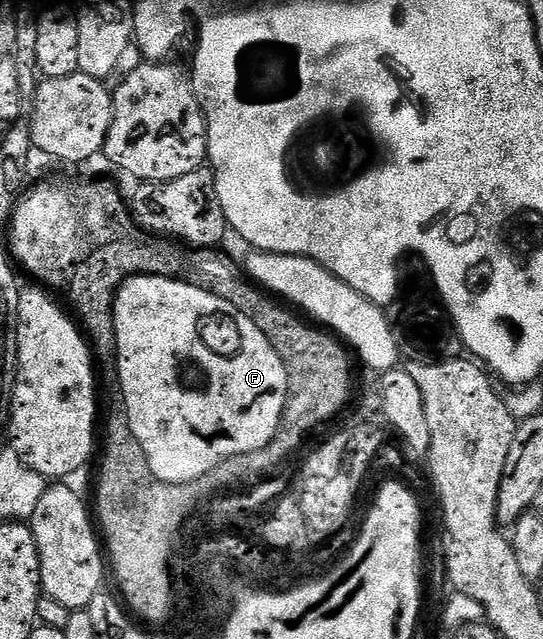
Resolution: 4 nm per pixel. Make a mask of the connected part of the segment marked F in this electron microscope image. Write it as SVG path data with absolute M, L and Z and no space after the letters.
M141 273L124 277L115 291L112 308L112 324L115 337L115 369L118 385L123 394L124 411L127 413L129 428L135 439L145 452L145 460L149 468L163 482L178 482L180 484L195 484L205 476L214 465L220 464L226 457L238 453L253 452L265 448L272 436L277 432L282 420L283 408L287 398L287 368L286 364L274 351L273 345L265 338L264 333L257 328L245 312L233 308L228 300L221 300L211 290L202 290L189 282L179 286L179 282L163 282L163 278L144 278Z

